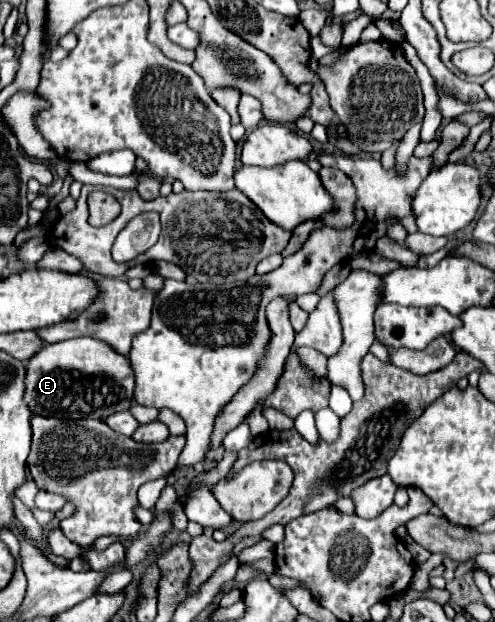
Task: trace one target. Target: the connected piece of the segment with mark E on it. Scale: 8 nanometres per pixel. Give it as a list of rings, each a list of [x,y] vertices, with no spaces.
[[[92,337],[68,339],[56,345],[44,345],[40,353],[34,353],[26,363],[26,377],[24,377],[24,403],[30,407],[34,415],[42,417],[60,417],[60,419],[106,419],[118,411],[126,411],[132,403],[134,391],[134,373],[130,367],[128,357],[116,353],[110,345],[96,341]]]

